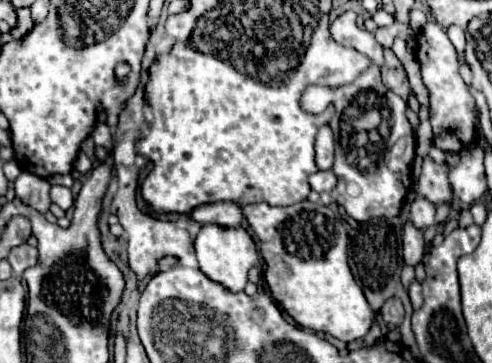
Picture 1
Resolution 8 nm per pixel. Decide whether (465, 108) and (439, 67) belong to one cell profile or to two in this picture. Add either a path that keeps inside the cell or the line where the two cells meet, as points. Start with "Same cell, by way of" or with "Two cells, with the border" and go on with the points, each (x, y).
Same cell, by way of (457, 87)

